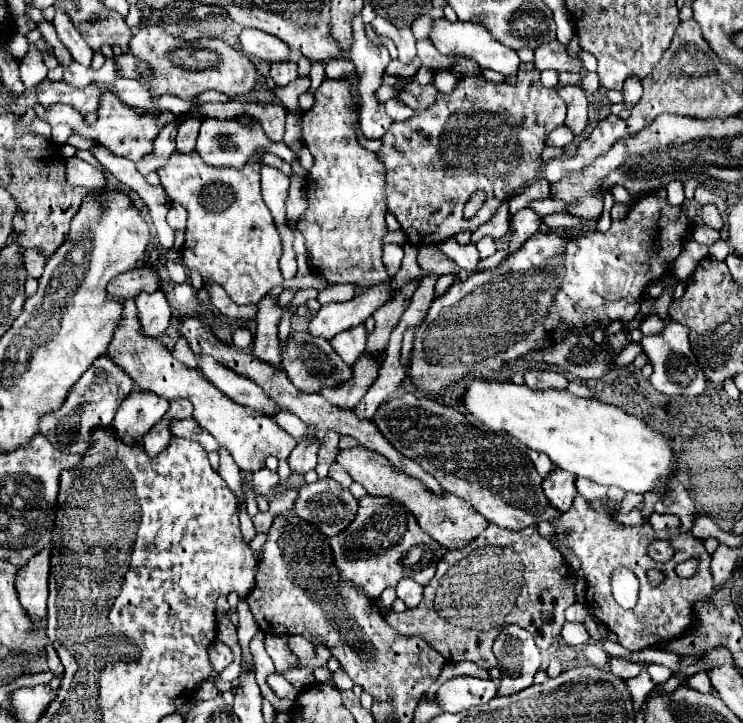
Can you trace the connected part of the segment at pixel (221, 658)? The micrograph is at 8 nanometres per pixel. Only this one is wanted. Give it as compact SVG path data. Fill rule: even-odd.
M214 641L214 645L210 645L208 649L208 655L218 673L222 673L222 669L232 663L232 651L222 641Z

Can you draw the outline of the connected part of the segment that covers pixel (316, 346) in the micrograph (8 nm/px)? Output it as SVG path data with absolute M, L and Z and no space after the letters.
M296 333L290 337L288 349L280 355L282 357L282 367L288 375L288 379L300 389L300 391L312 391L318 393L318 381L324 387L336 387L340 383L346 383L350 379L350 365L346 365L338 353L334 351L334 347L330 345L330 341L322 341L320 337L312 337L310 333Z

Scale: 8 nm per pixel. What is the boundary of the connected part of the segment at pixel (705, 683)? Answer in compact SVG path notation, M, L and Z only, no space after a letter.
M696 673L688 679L688 685L700 693L712 693L712 685L710 685L710 679L706 679L706 673Z

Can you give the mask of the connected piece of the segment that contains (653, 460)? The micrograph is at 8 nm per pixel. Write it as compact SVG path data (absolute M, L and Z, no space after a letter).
M476 377L466 387L464 395L460 397L464 409L478 419L482 425L486 425L490 431L506 431L508 435L522 441L528 449L546 453L560 469L574 473L578 477L586 477L594 483L602 485L616 485L624 491L632 493L646 493L656 487L658 481L668 481L668 475L672 475L674 457L666 443L666 439L652 431L648 425L644 425L638 417L624 413L622 409L614 405L600 403L596 397L584 399L576 397L566 389L542 389L534 391L528 385L516 385L510 381L498 381L498 379L484 379Z

